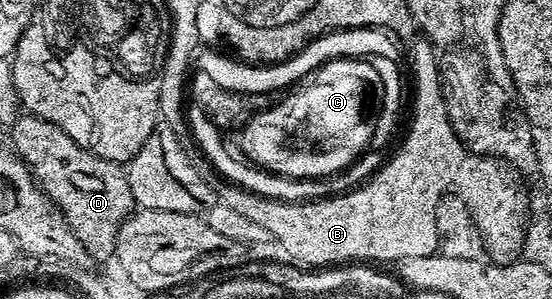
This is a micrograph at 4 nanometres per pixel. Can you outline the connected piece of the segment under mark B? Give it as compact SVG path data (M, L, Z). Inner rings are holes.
M419 40L411 48L411 70L415 73L415 103L411 106L411 127L408 128L399 151L392 158L388 157L366 182L351 188L355 190L349 191L348 194L339 194L336 198L323 198L320 202L303 202L298 206L297 203L291 202L295 200L280 200L274 196L258 198L254 194L256 191L246 185L235 186L239 184L226 177L211 176L207 178L207 183L209 188L213 188L216 199L229 204L229 208L244 214L248 220L261 224L261 228L269 228L272 239L283 245L284 252L288 254L286 257L292 263L304 268L327 268L332 264L351 264L356 260L369 260L365 258L402 264L413 257L436 253L437 229L436 221L432 217L433 203L446 193L456 193L467 198L467 203L473 204L475 216L472 220L478 230L478 241L481 246L483 241L483 246L487 249L486 257L497 265L517 262L520 234L526 229L529 219L518 190L513 188L512 176L509 171L500 170L499 166L483 166L483 158L467 158L467 153L459 146L459 142L454 142L455 133L443 119L443 102L437 100L436 47L426 40Z

